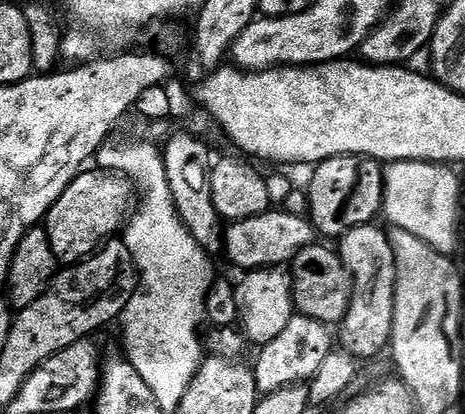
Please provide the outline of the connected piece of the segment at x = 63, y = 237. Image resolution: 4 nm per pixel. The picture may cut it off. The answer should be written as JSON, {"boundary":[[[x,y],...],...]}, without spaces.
{"boundary":[[[97,166],[91,168],[91,172],[83,170],[78,173],[76,179],[64,190],[64,194],[56,198],[44,221],[46,233],[52,242],[54,257],[63,265],[70,264],[66,266],[85,261],[103,247],[102,240],[109,241],[114,238],[109,236],[114,236],[117,232],[119,235],[125,229],[136,204],[136,189],[127,176],[122,176],[119,172],[107,172],[105,168]]]}

